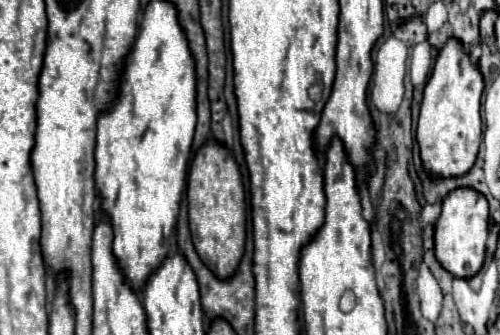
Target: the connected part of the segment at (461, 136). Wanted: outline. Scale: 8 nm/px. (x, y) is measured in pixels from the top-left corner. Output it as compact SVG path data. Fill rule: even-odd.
M450 39L442 47L432 77L424 87L424 99L416 129L422 167L430 179L462 177L472 169L482 141L482 121L480 121L482 89L484 79L480 69L464 53L460 41Z

